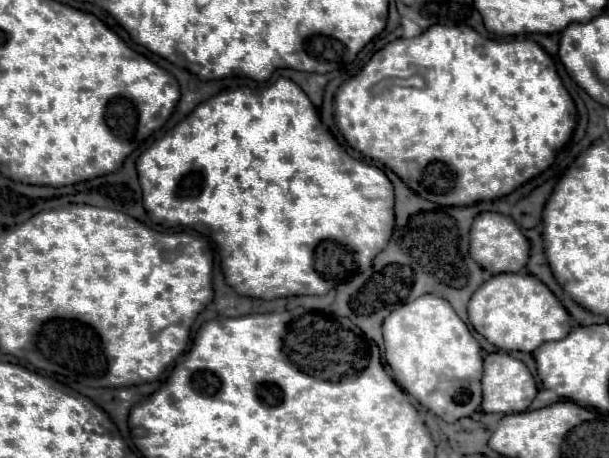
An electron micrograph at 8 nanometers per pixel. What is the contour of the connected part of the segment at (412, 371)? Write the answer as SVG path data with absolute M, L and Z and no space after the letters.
M432 294L416 298L416 302L408 302L394 310L384 320L384 346L386 346L386 362L394 372L396 384L412 394L424 408L432 410L446 422L456 422L458 418L472 416L482 402L480 378L482 378L482 350L478 340L470 334L468 326L458 318L454 308L444 298L436 298Z

